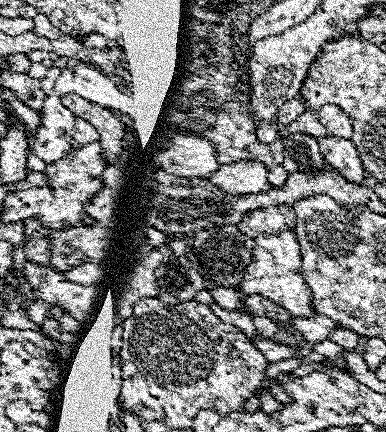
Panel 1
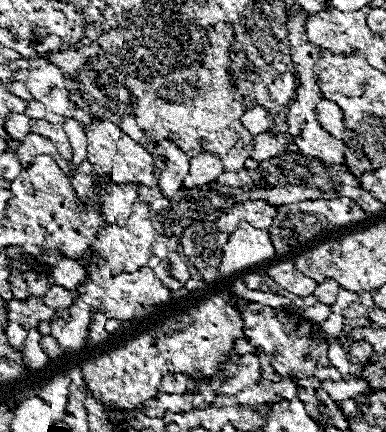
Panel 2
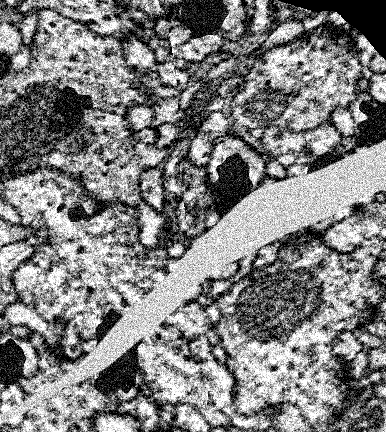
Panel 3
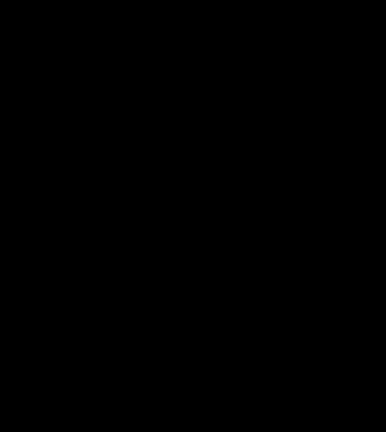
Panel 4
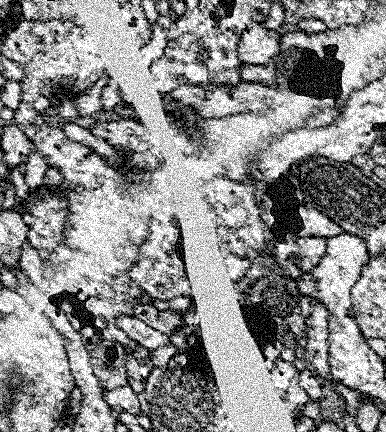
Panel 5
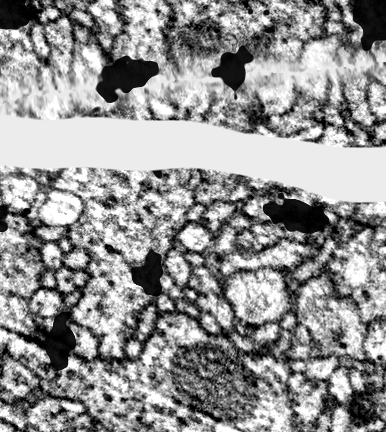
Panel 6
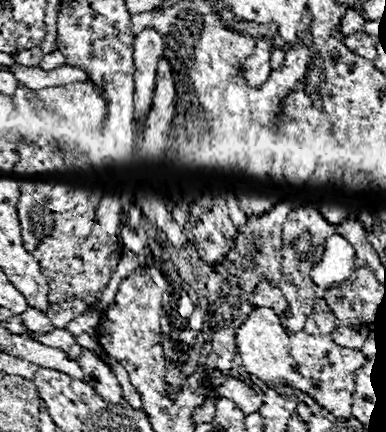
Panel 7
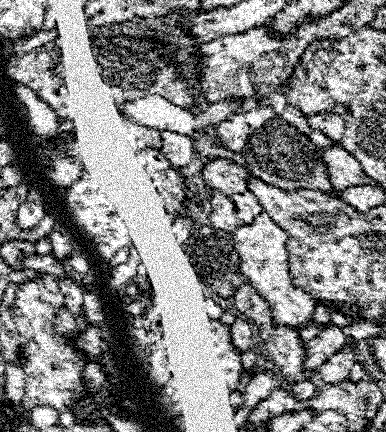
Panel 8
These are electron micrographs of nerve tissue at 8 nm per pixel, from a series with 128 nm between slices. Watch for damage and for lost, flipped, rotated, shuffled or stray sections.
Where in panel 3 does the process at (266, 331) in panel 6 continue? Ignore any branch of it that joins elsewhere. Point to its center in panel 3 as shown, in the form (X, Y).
(268, 252)

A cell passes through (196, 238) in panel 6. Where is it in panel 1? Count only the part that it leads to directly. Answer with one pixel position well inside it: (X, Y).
(191, 162)

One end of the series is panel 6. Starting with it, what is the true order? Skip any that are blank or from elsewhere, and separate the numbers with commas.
6, 3, 2, 1, 8, 5, 7

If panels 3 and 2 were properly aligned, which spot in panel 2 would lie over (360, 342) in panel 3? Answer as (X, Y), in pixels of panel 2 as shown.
(182, 395)

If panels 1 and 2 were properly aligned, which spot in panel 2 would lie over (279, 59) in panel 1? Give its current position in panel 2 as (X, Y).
(248, 45)

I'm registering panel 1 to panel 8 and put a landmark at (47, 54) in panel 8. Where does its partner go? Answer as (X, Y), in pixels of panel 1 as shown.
(117, 62)

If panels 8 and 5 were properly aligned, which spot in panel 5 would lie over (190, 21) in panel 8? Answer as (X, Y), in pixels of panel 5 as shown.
(237, 82)

